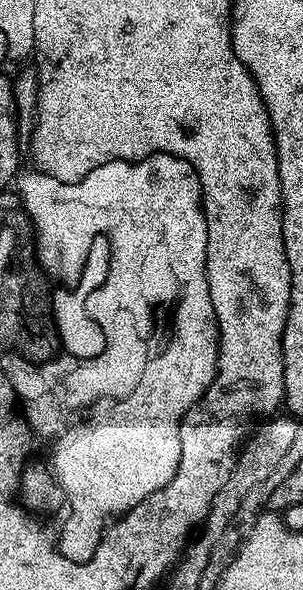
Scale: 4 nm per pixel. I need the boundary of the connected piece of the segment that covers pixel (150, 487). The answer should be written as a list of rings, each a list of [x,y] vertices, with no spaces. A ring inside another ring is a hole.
[[[151,154],[151,156],[150,156],[150,157],[148,157],[148,158],[142,158],[142,159],[139,159],[139,160],[137,160],[137,161],[134,161],[134,162],[117,162],[117,163],[115,163],[115,164],[112,164],[112,165],[109,165],[109,166],[108,166],[108,167],[107,167],[107,168],[105,168],[105,167],[102,167],[102,166],[99,166],[99,167],[98,167],[98,168],[94,168],[94,172],[90,172],[90,176],[86,176],[86,177],[85,177],[85,178],[84,178],[84,179],[83,179],[83,180],[81,180],[81,182],[59,182],[59,181],[58,181],[58,180],[54,180],[54,179],[53,179],[53,178],[51,178],[51,177],[50,177],[50,176],[46,176],[46,175],[45,175],[45,174],[41,174],[41,173],[39,173],[39,172],[31,172],[31,173],[32,173],[32,174],[24,174],[24,173],[21,173],[21,174],[20,174],[20,175],[19,175],[19,178],[18,178],[18,186],[19,186],[19,182],[20,182],[20,192],[19,192],[19,191],[18,191],[18,198],[19,198],[19,201],[20,201],[20,202],[21,202],[21,203],[22,203],[22,209],[23,209],[23,211],[24,211],[24,213],[26,213],[26,214],[27,214],[27,216],[28,216],[28,218],[29,218],[29,220],[30,220],[30,221],[31,221],[31,222],[32,222],[32,223],[33,223],[33,224],[35,224],[35,225],[36,225],[36,227],[35,227],[35,230],[34,230],[34,231],[35,231],[35,247],[36,247],[36,256],[37,256],[37,259],[38,259],[38,262],[39,262],[39,265],[40,265],[40,266],[41,266],[41,267],[43,267],[43,265],[44,265],[44,266],[45,266],[45,268],[46,268],[46,269],[48,269],[48,270],[49,270],[49,272],[50,272],[50,273],[52,273],[52,274],[53,274],[53,276],[54,276],[54,277],[56,277],[56,278],[60,278],[60,277],[62,277],[62,276],[63,276],[63,274],[64,274],[64,270],[63,270],[63,268],[62,268],[62,267],[60,267],[60,257],[62,257],[62,256],[63,256],[63,254],[64,254],[64,250],[77,250],[77,252],[83,252],[83,251],[85,251],[85,250],[88,250],[88,238],[92,238],[92,234],[96,234],[96,233],[98,233],[98,232],[103,232],[103,231],[104,231],[104,230],[108,230],[108,234],[112,234],[112,274],[108,274],[108,282],[107,282],[107,283],[106,283],[106,285],[104,285],[104,286],[103,286],[103,288],[102,288],[102,289],[101,289],[101,290],[96,290],[96,294],[92,294],[92,295],[91,295],[91,296],[89,296],[89,297],[88,297],[88,302],[87,302],[87,303],[86,303],[86,308],[85,308],[85,309],[84,309],[84,313],[83,313],[83,317],[84,317],[84,318],[85,318],[85,321],[88,321],[88,322],[93,322],[93,323],[94,323],[94,324],[95,324],[95,325],[97,325],[97,326],[98,326],[98,327],[97,327],[97,328],[96,328],[96,331],[95,331],[95,332],[96,332],[96,333],[97,333],[97,334],[98,334],[98,340],[100,340],[100,341],[101,341],[101,343],[102,343],[102,345],[103,345],[103,346],[104,346],[104,347],[103,347],[103,348],[102,348],[102,352],[101,352],[101,353],[100,353],[100,354],[99,354],[99,355],[98,355],[98,356],[90,356],[90,357],[89,357],[89,358],[79,358],[79,357],[78,357],[78,356],[74,356],[74,355],[73,355],[73,354],[69,354],[69,353],[67,353],[67,352],[64,352],[64,353],[61,353],[61,354],[60,354],[60,355],[59,355],[59,356],[57,356],[57,357],[55,357],[55,358],[53,358],[53,359],[52,359],[52,361],[50,361],[50,362],[41,362],[41,363],[39,363],[39,364],[36,364],[36,365],[33,365],[33,366],[32,366],[32,367],[31,367],[31,369],[32,369],[32,374],[33,374],[33,376],[34,376],[34,377],[36,377],[36,382],[37,382],[37,384],[38,384],[38,385],[40,385],[40,386],[52,386],[52,385],[56,385],[56,387],[54,387],[54,388],[53,388],[53,390],[52,390],[52,395],[50,395],[50,396],[49,396],[49,398],[48,398],[48,402],[39,402],[39,400],[38,400],[38,399],[36,399],[36,398],[28,398],[28,399],[26,399],[26,400],[25,400],[25,402],[24,402],[24,399],[23,399],[23,402],[22,402],[22,410],[23,410],[23,413],[24,413],[24,414],[25,414],[25,415],[26,415],[26,417],[27,417],[27,420],[28,420],[28,425],[29,425],[29,426],[31,426],[31,427],[32,427],[32,429],[33,429],[33,431],[35,431],[35,433],[36,433],[36,434],[37,434],[37,435],[40,435],[40,434],[45,434],[45,436],[46,436],[46,437],[48,437],[48,438],[52,438],[52,478],[53,478],[53,480],[54,480],[54,481],[56,481],[56,482],[57,482],[57,484],[58,484],[58,485],[60,485],[60,490],[61,490],[61,492],[62,492],[62,493],[64,493],[64,498],[65,498],[65,500],[66,500],[66,501],[68,501],[68,510],[69,510],[69,514],[68,514],[68,523],[66,523],[66,524],[65,524],[65,526],[64,526],[64,534],[63,534],[63,530],[62,530],[62,537],[61,537],[61,538],[60,538],[60,539],[59,539],[59,542],[58,542],[58,548],[59,548],[59,549],[60,549],[60,550],[61,550],[61,551],[63,551],[63,553],[64,553],[64,555],[66,555],[66,556],[67,556],[67,557],[68,557],[68,559],[69,559],[69,561],[71,561],[71,562],[89,562],[89,561],[90,561],[90,560],[91,560],[91,559],[92,559],[92,557],[93,557],[93,556],[94,556],[94,555],[96,555],[96,551],[97,551],[97,550],[99,550],[99,549],[101,549],[101,546],[102,546],[102,535],[103,535],[103,534],[104,534],[104,533],[105,533],[105,530],[106,530],[106,527],[107,527],[107,526],[108,526],[108,525],[109,525],[109,523],[111,523],[111,522],[112,522],[112,521],[113,521],[113,518],[114,518],[114,516],[119,516],[119,515],[122,515],[122,514],[127,514],[127,513],[128,513],[128,511],[129,511],[129,510],[132,510],[132,509],[134,509],[134,507],[136,507],[136,506],[137,506],[137,505],[138,505],[138,504],[142,504],[142,503],[143,503],[143,502],[144,502],[144,501],[145,501],[145,500],[147,500],[147,498],[149,498],[149,497],[150,497],[150,496],[151,496],[151,495],[152,495],[152,494],[156,494],[156,493],[158,493],[158,491],[159,491],[159,490],[161,490],[161,488],[163,488],[163,486],[165,486],[165,485],[166,485],[166,484],[170,484],[170,480],[171,480],[171,479],[172,479],[172,478],[173,478],[173,477],[174,477],[174,475],[175,475],[175,474],[176,474],[176,473],[177,473],[177,472],[178,472],[178,464],[179,464],[179,463],[180,463],[180,457],[181,457],[181,456],[182,456],[182,444],[181,444],[181,443],[180,443],[180,421],[181,421],[181,420],[183,420],[183,419],[184,419],[184,416],[185,416],[185,414],[187,414],[187,412],[188,412],[188,410],[189,410],[189,409],[190,409],[190,407],[191,407],[191,406],[195,406],[195,405],[196,405],[196,403],[197,403],[197,402],[199,402],[199,400],[200,400],[200,397],[202,397],[202,395],[203,395],[203,394],[204,394],[204,393],[205,393],[205,392],[207,392],[207,391],[208,391],[208,389],[209,389],[209,388],[210,388],[210,384],[211,384],[211,383],[212,383],[212,381],[213,381],[213,380],[214,380],[214,379],[215,379],[215,378],[216,378],[216,361],[217,361],[217,360],[218,360],[218,356],[219,356],[219,355],[220,355],[220,329],[218,329],[218,328],[217,328],[217,326],[216,326],[216,313],[215,313],[215,312],[214,312],[214,304],[210,304],[210,288],[209,288],[209,287],[208,287],[208,277],[207,277],[207,276],[206,276],[206,244],[207,244],[207,243],[208,243],[208,241],[207,241],[207,240],[206,240],[206,220],[205,220],[205,219],[204,219],[204,204],[203,204],[203,202],[201,202],[201,201],[200,201],[200,181],[199,181],[199,180],[198,180],[198,172],[197,172],[197,171],[196,171],[196,169],[195,169],[195,168],[194,168],[194,167],[192,167],[192,165],[190,165],[190,163],[189,163],[189,162],[188,162],[188,161],[187,161],[187,160],[186,160],[186,159],[184,159],[184,158],[179,158],[179,157],[178,157],[178,156],[174,156],[174,155],[173,155],[173,154]]]

